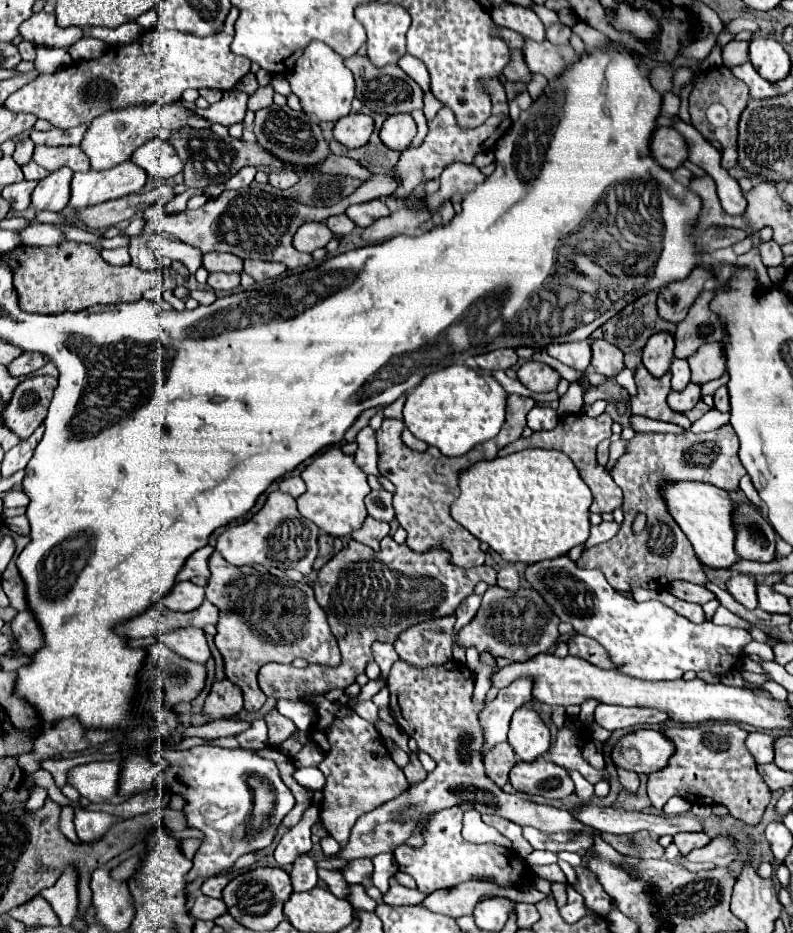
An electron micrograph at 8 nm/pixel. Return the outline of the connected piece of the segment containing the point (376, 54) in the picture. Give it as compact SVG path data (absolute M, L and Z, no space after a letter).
M362 3L356 17L368 33L368 57L376 67L398 63L406 53L406 31L410 15L396 3Z

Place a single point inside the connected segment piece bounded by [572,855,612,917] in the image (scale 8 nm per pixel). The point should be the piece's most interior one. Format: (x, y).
(595, 898)

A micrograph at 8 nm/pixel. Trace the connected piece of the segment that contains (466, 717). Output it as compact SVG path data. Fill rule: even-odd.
M398 659L388 675L386 681L388 689L390 689L390 709L396 713L396 721L398 725L416 739L418 749L428 753L434 761L436 761L436 769L432 773L428 773L428 777L422 783L412 785L407 791L396 799L380 805L378 809L358 817L356 825L352 827L350 839L348 843L336 853L336 857L342 859L358 859L358 857L376 857L378 853L386 853L390 851L388 845L400 845L400 841L404 841L404 837L410 837L412 831L416 827L416 821L425 814L432 814L434 811L446 809L446 807L454 807L454 805L472 805L474 809L478 809L480 813L488 813L488 815L500 815L508 821L514 821L516 825L530 825L536 827L540 831L546 833L556 833L556 831L566 831L566 829L588 829L582 827L568 811L564 809L556 809L550 805L538 805L526 799L520 799L518 795L508 795L504 793L494 781L488 781L488 775L484 773L484 761L482 761L482 745L484 745L484 731L480 725L480 711L484 705L474 703L472 699L472 691L474 691L474 675L470 673L470 669L466 667L466 663L460 663L456 659L450 659L442 665L430 665L430 667L414 667L408 665L406 661ZM404 817L404 821L398 821L398 818Z

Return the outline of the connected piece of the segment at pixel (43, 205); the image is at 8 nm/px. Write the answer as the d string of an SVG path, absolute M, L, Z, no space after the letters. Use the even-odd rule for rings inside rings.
M66 167L38 181L36 189L32 191L32 207L36 211L42 211L42 209L62 211L70 201L70 181L72 181L72 169L66 169Z

